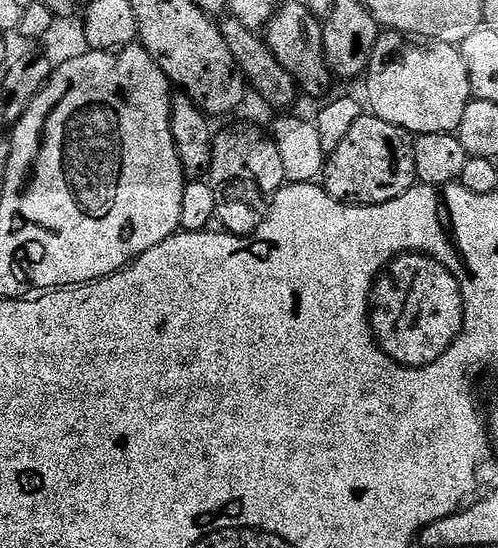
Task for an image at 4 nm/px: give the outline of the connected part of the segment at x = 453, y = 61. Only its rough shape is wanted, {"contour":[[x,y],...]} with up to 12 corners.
{"contour":[[378,35],[372,115],[456,133],[471,99],[458,45]]}

